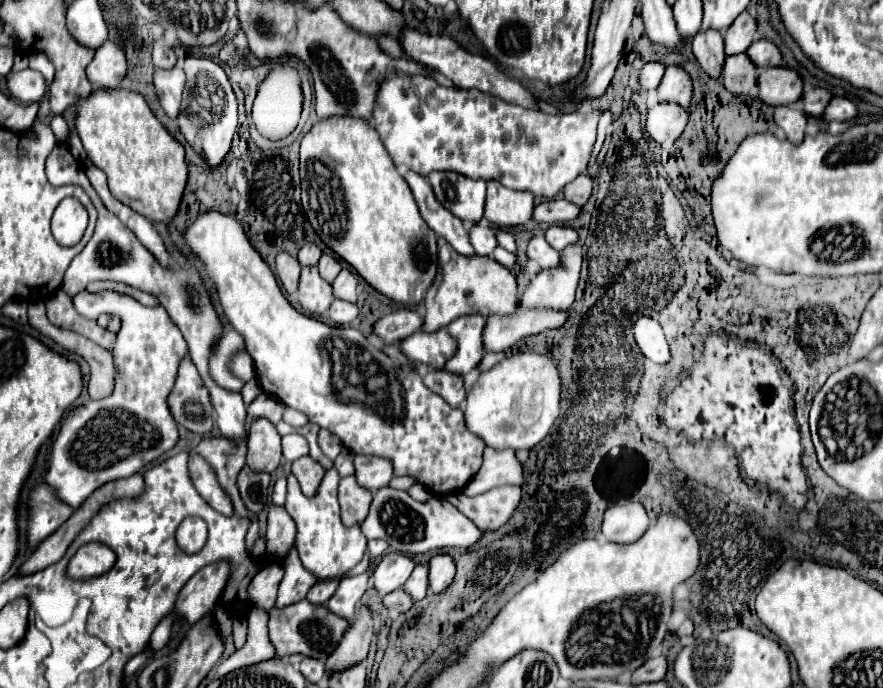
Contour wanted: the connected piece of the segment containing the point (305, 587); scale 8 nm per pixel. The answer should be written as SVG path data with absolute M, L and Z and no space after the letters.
M295 546L287 552L287 556L283 556L281 566L285 570L285 576L279 586L279 596L277 596L275 608L285 608L285 606L291 606L291 604L303 600L307 596L309 588L317 582L317 576L303 568Z

